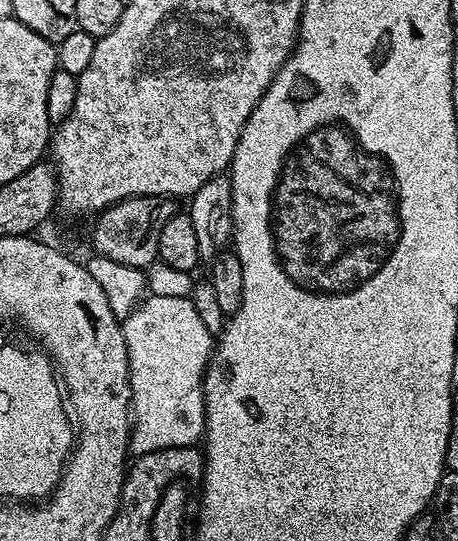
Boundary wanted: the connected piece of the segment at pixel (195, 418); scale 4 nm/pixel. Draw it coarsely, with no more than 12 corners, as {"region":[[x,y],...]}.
{"region":[[194,301],[123,318],[129,452],[195,446],[214,337]]}

